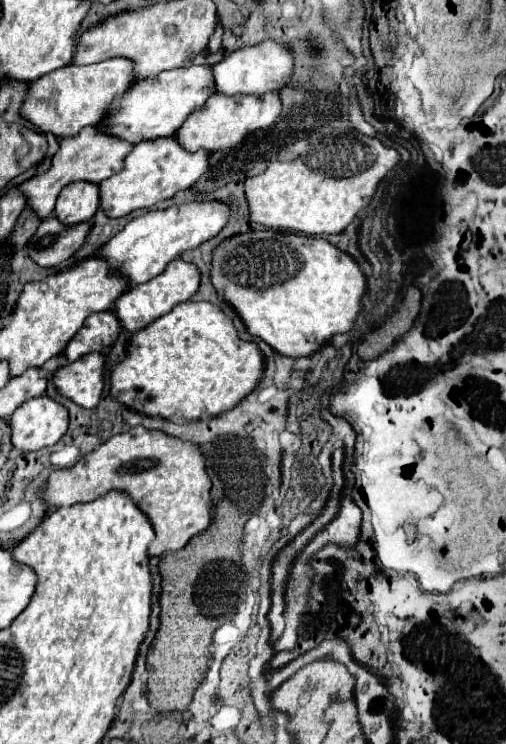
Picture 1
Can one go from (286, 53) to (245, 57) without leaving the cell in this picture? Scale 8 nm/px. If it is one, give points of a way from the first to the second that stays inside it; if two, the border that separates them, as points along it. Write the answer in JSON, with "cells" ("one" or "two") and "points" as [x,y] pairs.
{"cells":"one","points":[[265,63]]}

